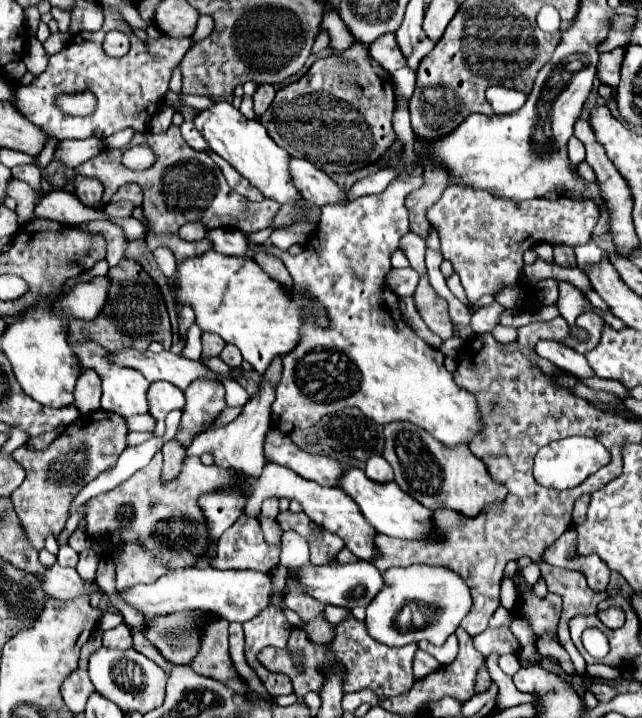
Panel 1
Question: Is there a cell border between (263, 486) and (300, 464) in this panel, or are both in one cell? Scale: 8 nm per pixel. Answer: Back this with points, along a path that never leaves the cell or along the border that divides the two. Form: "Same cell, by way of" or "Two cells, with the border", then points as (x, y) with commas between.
Two cells, with the border (268, 461), (286, 466), (295, 474), (301, 476), (301, 478), (321, 486), (329, 488), (339, 487)

